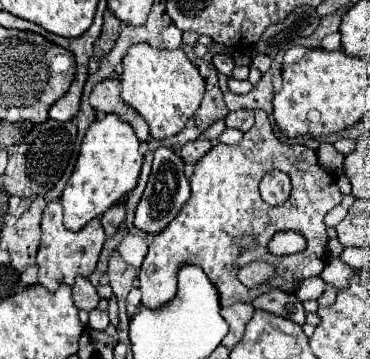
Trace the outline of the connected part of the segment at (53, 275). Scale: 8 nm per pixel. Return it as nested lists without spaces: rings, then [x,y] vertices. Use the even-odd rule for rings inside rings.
[[[53,200],[43,210],[41,220],[41,244],[37,252],[37,264],[39,264],[39,284],[43,284],[49,292],[55,292],[59,284],[73,284],[75,276],[89,276],[99,260],[101,248],[105,242],[105,232],[101,228],[101,222],[95,218],[89,224],[85,224],[79,232],[69,232],[63,226],[61,220],[61,202]]]

